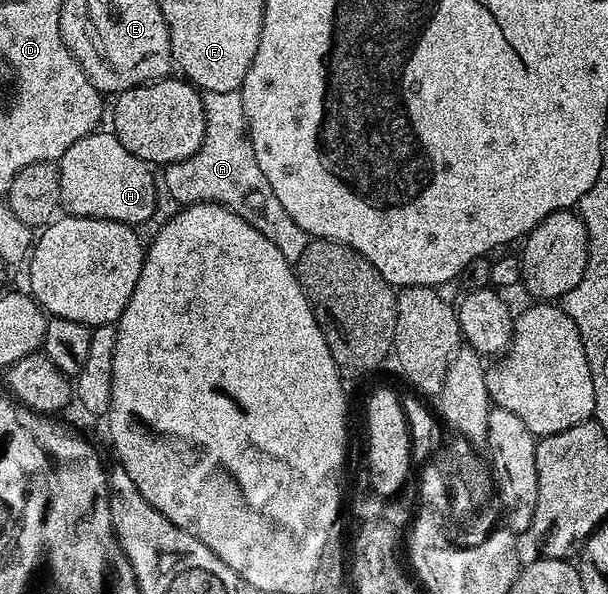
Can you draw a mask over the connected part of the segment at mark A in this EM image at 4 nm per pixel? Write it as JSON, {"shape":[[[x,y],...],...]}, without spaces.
{"shape":[[[211,91],[205,93],[201,98],[201,107],[205,110],[205,134],[201,137],[201,146],[187,159],[164,166],[164,192],[166,189],[170,199],[178,201],[176,204],[181,207],[196,205],[199,201],[214,201],[216,205],[227,207],[235,215],[251,223],[255,231],[267,235],[267,239],[271,239],[271,243],[275,243],[275,247],[283,251],[283,259],[296,263],[299,255],[307,251],[311,238],[303,231],[303,227],[299,227],[299,223],[295,223],[295,219],[291,219],[291,215],[287,215],[283,203],[275,199],[275,191],[271,191],[271,183],[267,183],[259,163],[255,163],[255,151],[251,147],[249,124],[243,115],[243,99],[240,92]]]}

